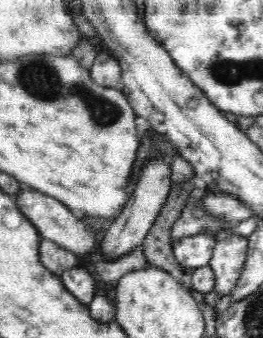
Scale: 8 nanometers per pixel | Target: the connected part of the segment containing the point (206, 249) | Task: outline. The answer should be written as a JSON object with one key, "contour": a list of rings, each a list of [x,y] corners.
{"contour":[[[198,234],[174,239],[172,243],[176,262],[190,271],[210,264],[213,248],[217,245],[218,240],[204,234]]]}

